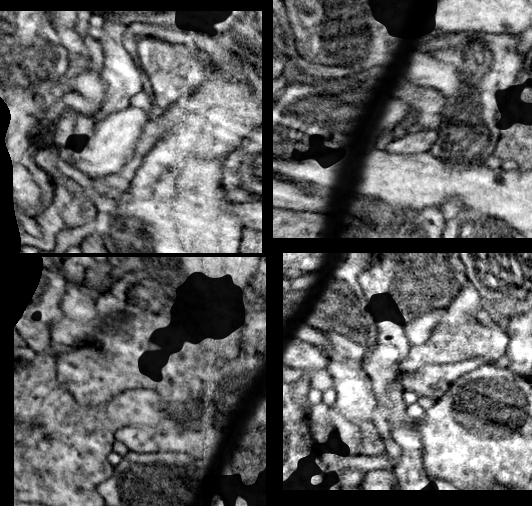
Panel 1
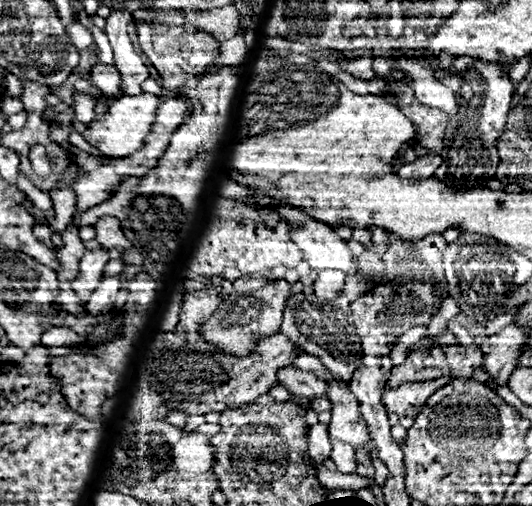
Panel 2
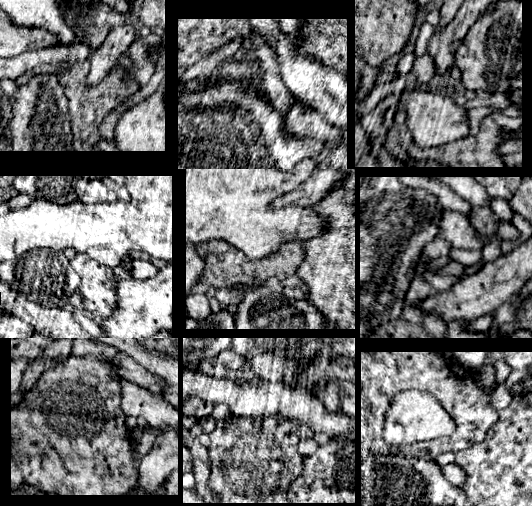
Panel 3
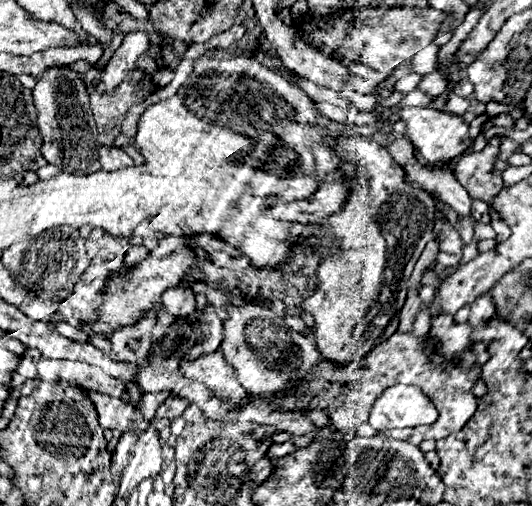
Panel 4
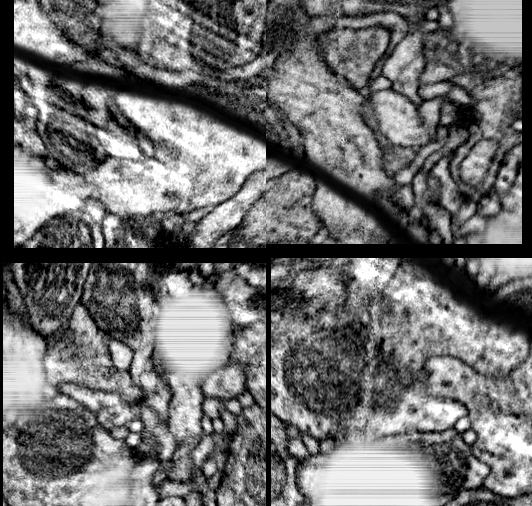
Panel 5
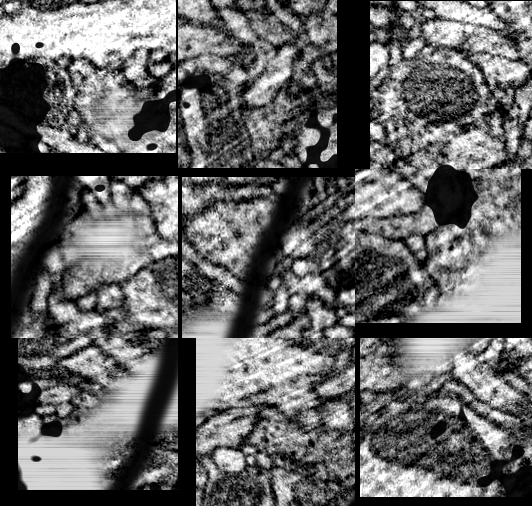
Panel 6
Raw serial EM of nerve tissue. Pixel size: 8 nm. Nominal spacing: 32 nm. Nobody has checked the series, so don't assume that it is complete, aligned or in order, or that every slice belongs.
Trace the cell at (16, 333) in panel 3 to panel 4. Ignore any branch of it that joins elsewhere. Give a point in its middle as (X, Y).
(5, 318)

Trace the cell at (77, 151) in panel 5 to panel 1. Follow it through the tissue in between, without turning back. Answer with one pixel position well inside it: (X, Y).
(491, 61)

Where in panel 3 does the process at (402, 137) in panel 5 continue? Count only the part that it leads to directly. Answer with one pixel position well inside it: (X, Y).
(436, 119)

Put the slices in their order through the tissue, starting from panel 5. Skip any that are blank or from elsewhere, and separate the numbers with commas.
5, 1, 2, 6, 4, 3

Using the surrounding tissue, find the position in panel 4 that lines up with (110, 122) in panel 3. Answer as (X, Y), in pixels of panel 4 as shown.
(132, 118)

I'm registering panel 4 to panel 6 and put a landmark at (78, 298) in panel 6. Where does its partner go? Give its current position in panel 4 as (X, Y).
(454, 308)

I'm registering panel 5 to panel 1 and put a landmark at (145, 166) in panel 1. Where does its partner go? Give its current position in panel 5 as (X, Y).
(369, 138)

